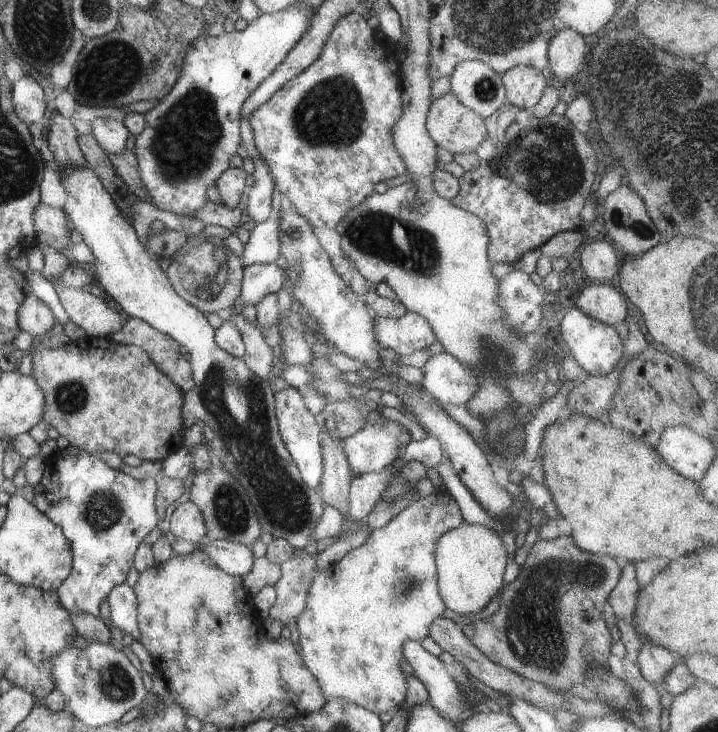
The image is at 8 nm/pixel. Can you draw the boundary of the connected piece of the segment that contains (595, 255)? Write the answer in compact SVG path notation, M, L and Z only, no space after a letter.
M606 240L590 242L580 254L580 262L593 282L616 281L620 262L612 244Z

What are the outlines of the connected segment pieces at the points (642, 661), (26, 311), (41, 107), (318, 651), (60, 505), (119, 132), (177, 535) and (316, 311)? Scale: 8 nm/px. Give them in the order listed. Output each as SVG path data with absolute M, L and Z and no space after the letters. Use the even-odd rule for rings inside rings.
M643 640L642 648L638 655L638 664L640 665L642 676L648 682L660 686L670 669L680 662L683 662L683 660L678 653L656 646L649 640Z
M31 293L24 299L17 317L21 330L29 332L32 337L51 332L57 321L48 305Z
M23 75L13 85L12 100L16 114L25 123L38 122L46 112L47 98L34 78Z
M435 490L425 498L412 501L386 526L372 530L359 548L352 549L338 564L318 570L308 589L307 605L298 616L299 643L304 664L321 684L326 700L338 697L376 714L394 712L405 702L407 676L400 667L404 661L403 644L422 641L433 620L446 610L438 586L435 550L438 539L459 527L464 517L454 497L446 490Z
M183 446L162 461L162 468L156 478L136 480L120 469L114 469L100 459L100 454L81 451L78 455L56 450L45 460L45 471L39 484L34 487L32 504L60 527L71 546L73 554L72 570L60 588L56 590L62 606L72 615L85 613L100 617L100 604L107 594L126 580L128 570L134 566L134 553L148 533L161 524L155 507L158 477L174 477L184 480L194 469L191 452ZM94 550L100 552L98 558L106 558L106 568L92 568Z
M97 117L91 123L91 133L108 154L126 149L129 130L123 122L112 117Z
M191 500L171 509L165 528L171 538L195 543L200 543L207 534L202 511Z
M286 200L276 216L282 219L280 252L288 260L288 268L285 269L287 286L292 290L296 304L300 304L316 319L318 335L322 335L338 352L359 360L372 370L382 367L385 362L379 355L382 347L375 337L374 316L364 298L346 286L341 275L333 269L328 254L320 245L312 231L313 226L306 218Z

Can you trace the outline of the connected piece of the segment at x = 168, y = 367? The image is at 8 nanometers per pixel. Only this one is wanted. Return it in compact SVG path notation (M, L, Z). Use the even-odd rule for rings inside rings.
M130 317L123 327L111 333L108 338L125 345L144 347L154 364L169 376L183 393L194 385L190 360L180 351L180 344L169 334L150 326L145 320Z

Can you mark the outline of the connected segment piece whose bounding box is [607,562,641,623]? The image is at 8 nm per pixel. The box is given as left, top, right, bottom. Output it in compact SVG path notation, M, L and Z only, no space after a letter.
M629 562L621 570L618 584L610 591L607 598L616 616L626 622L632 622L640 590L635 563Z

